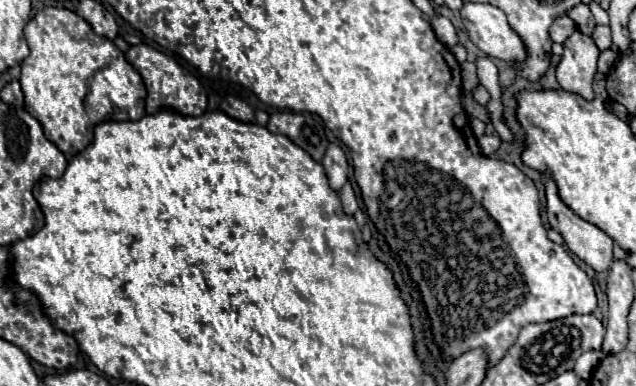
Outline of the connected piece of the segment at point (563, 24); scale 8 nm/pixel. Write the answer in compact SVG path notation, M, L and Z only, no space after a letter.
M561 16L553 22L549 34L551 34L553 42L565 42L575 30L577 30L577 24L569 16Z

